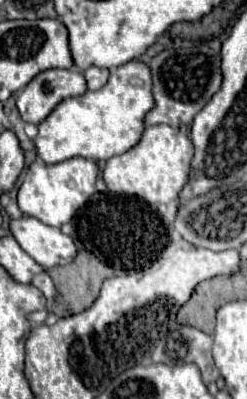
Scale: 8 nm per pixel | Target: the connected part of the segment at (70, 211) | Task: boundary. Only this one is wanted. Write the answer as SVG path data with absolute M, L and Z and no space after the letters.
M70 158L58 164L44 164L36 160L30 164L26 172L26 180L18 190L18 208L24 216L36 218L48 226L60 228L62 224L70 222L80 206L94 194L94 182L98 178L98 166L86 158Z

